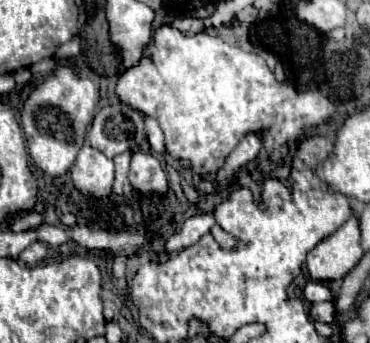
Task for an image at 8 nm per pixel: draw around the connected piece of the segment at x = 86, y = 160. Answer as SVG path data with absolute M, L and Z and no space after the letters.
M84 144L72 170L74 186L92 196L108 196L114 182L114 162L108 160L100 150Z

